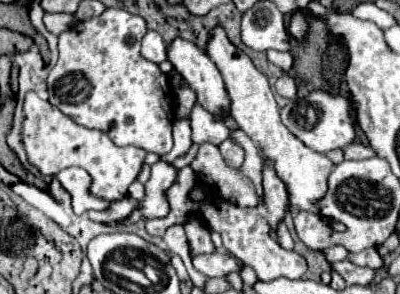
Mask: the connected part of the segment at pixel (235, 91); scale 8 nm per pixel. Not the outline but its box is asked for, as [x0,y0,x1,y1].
[206,25,334,211]

